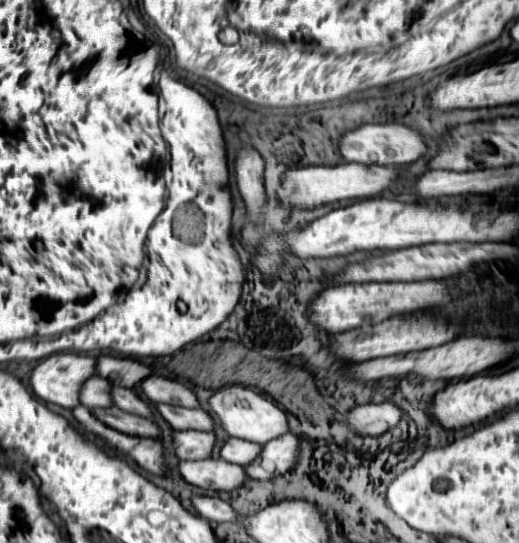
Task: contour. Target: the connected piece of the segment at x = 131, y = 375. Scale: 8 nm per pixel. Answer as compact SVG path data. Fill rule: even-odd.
M98 355L96 357L96 373L108 379L112 385L120 387L136 387L142 379L150 375L150 369L136 359L114 357L114 355Z

